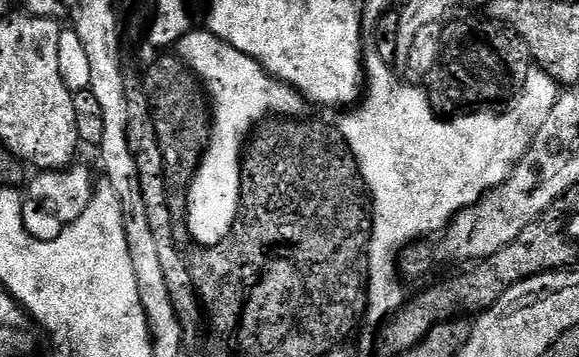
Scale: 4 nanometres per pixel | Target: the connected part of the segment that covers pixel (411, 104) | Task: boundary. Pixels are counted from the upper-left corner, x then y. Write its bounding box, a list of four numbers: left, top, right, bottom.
[338,44,558,324]

